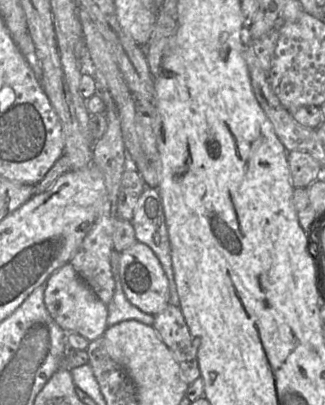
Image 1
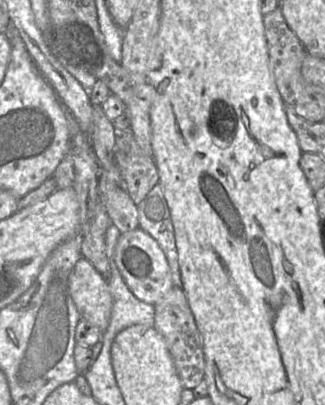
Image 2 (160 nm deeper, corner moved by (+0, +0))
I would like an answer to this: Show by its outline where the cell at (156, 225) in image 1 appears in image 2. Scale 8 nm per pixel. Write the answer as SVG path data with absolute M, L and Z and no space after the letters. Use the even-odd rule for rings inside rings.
M157 183L137 205L137 210L138 227L159 244L169 264L173 286L182 288L174 228L160 183Z

